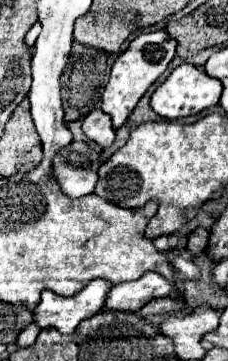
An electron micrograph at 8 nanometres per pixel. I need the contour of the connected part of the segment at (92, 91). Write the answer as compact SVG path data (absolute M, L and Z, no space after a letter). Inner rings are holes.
M78 42L72 44L72 56L68 58L68 64L66 64L64 74L62 74L62 76L70 76L68 82L64 82L64 90L62 90L62 104L64 104L64 120L66 122L80 120L88 112L98 108L98 90L102 94L102 90L108 82L106 68L108 68L108 54L106 52L90 48L90 46L82 46ZM94 76L100 76L100 82Z

